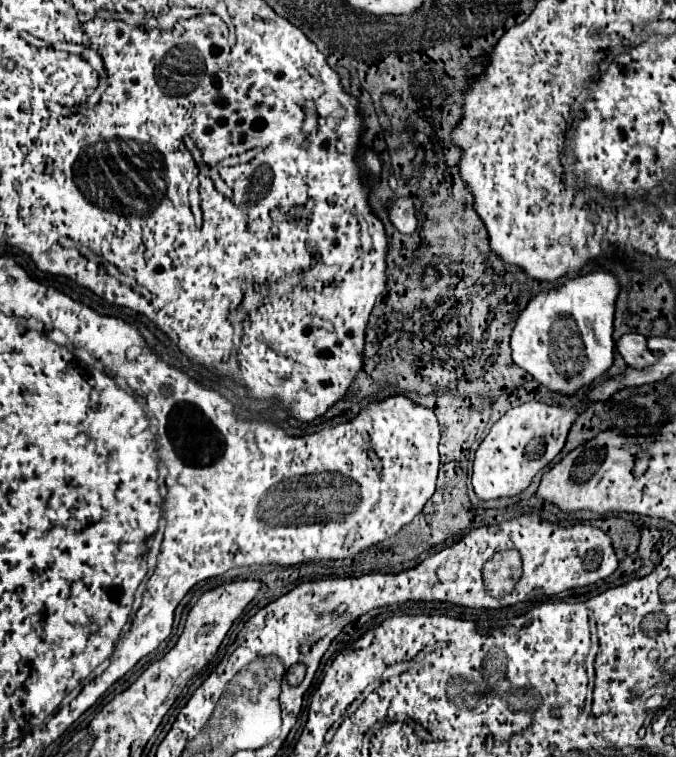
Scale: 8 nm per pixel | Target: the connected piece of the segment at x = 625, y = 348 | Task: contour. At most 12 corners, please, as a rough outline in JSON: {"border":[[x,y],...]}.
{"border":[[624,334],[616,342],[628,366],[640,370],[656,364],[658,352],[646,336]]}

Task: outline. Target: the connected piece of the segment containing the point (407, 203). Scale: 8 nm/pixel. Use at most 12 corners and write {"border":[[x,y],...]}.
{"border":[[410,198],[390,202],[390,220],[404,232],[414,234],[418,220]]}

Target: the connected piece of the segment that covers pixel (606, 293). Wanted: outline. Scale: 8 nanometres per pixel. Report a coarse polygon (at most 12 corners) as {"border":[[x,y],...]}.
{"border":[[618,280],[534,296],[512,360],[562,396],[614,364]]}

